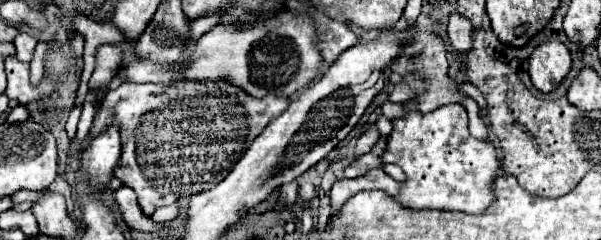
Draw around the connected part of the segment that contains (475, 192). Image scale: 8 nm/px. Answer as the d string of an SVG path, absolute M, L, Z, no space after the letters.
M448 104L428 114L410 110L406 118L394 120L394 128L396 130L388 136L388 150L382 160L384 164L400 166L406 174L406 182L398 184L384 172L384 168L370 170L354 180L340 178L330 192L334 212L338 212L340 206L360 190L384 190L412 210L440 208L480 214L492 204L492 182L498 170L496 150L490 142L480 142L468 132L468 114L460 104Z

